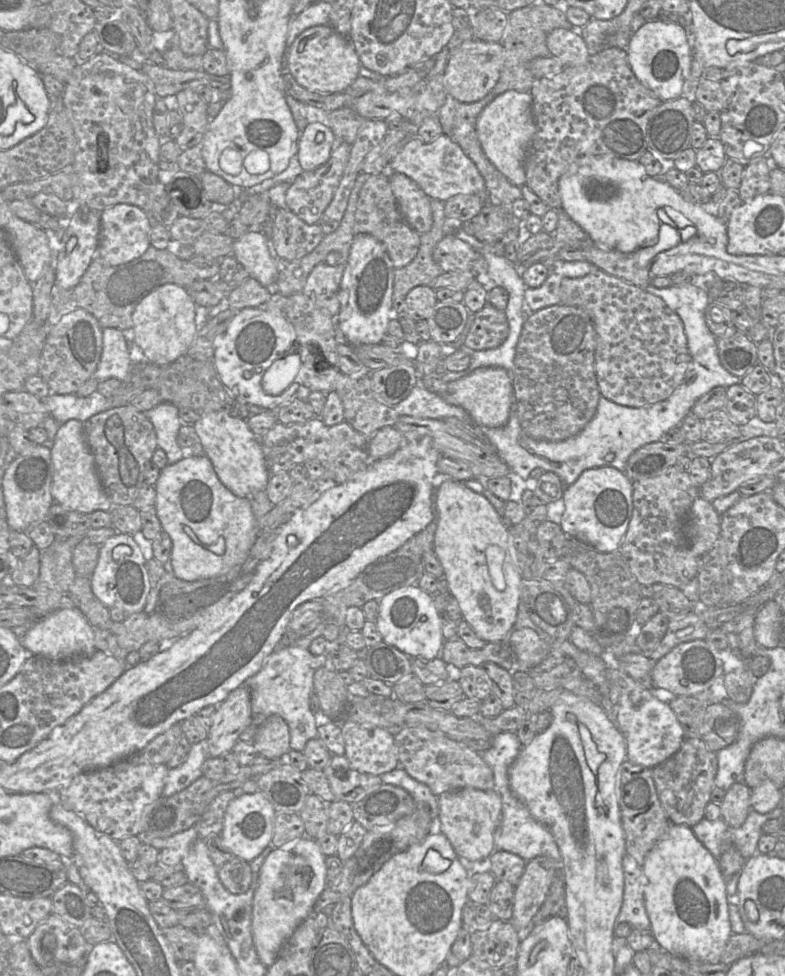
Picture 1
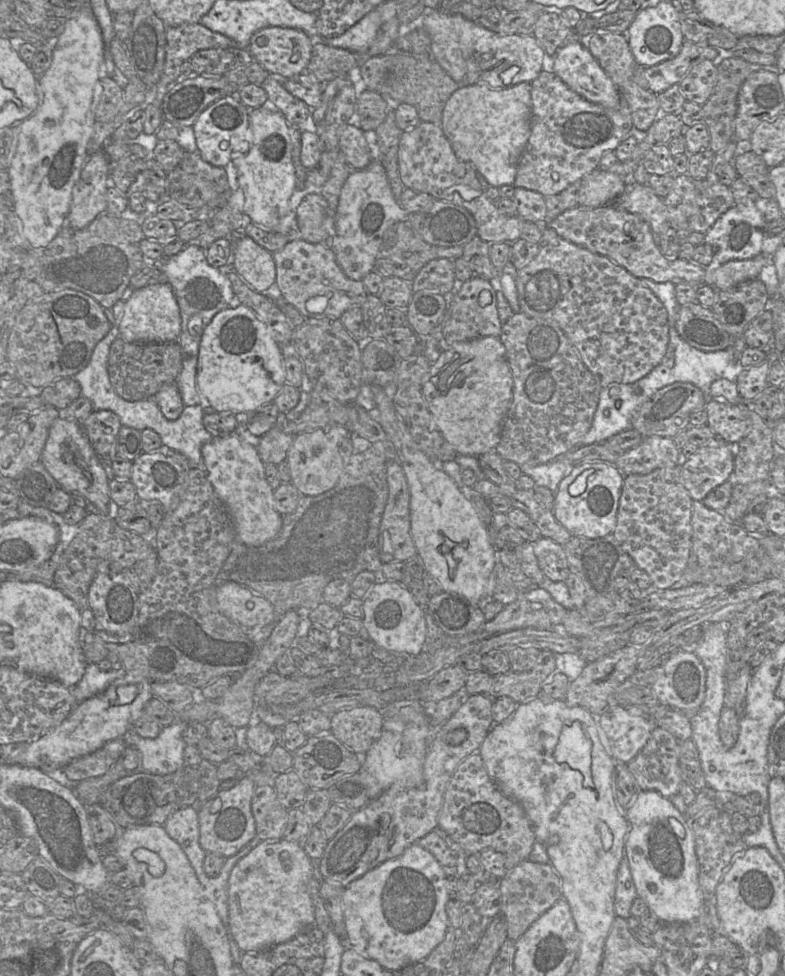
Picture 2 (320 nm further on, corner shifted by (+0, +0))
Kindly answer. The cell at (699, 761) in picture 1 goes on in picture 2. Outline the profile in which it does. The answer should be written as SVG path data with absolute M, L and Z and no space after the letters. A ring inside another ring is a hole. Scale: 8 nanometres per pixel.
M655 726L640 752L627 763L639 790L654 790L665 798L678 794L682 782L678 740Z

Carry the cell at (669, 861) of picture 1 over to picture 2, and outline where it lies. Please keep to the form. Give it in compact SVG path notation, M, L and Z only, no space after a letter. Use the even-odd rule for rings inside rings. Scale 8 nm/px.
M640 790L625 817L628 822L625 855L637 895L661 922L699 918L705 910L705 901L698 882L694 836L685 816L669 798L654 790Z

